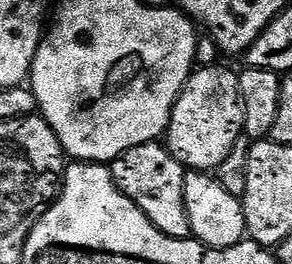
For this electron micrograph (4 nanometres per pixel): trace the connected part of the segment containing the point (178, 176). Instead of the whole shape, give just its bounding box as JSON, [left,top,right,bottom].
[112,142,191,240]

